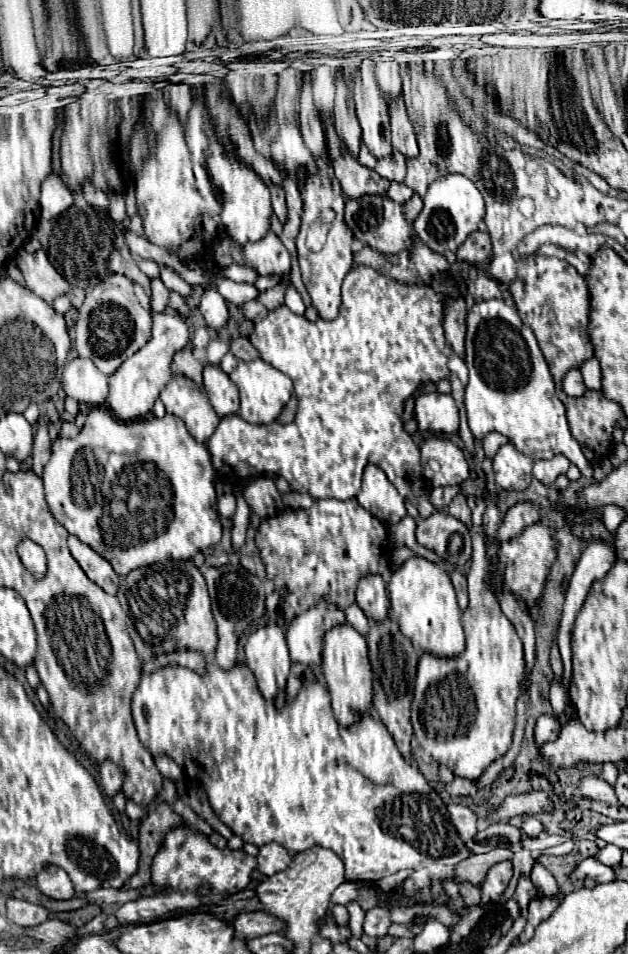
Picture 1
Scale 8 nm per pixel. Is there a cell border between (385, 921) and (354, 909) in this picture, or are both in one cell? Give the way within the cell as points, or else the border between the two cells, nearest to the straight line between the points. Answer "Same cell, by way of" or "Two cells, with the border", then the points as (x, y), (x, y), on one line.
Two cells, with the border (364, 936), (362, 925), (364, 922), (366, 911)

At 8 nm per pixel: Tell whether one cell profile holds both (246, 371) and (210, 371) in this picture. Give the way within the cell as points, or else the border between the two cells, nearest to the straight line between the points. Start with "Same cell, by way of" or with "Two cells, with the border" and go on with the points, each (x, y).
Two cells, with the border (229, 376), (231, 382), (233, 382), (233, 384), (237, 386), (240, 394), (240, 410), (238, 411), (238, 414)

